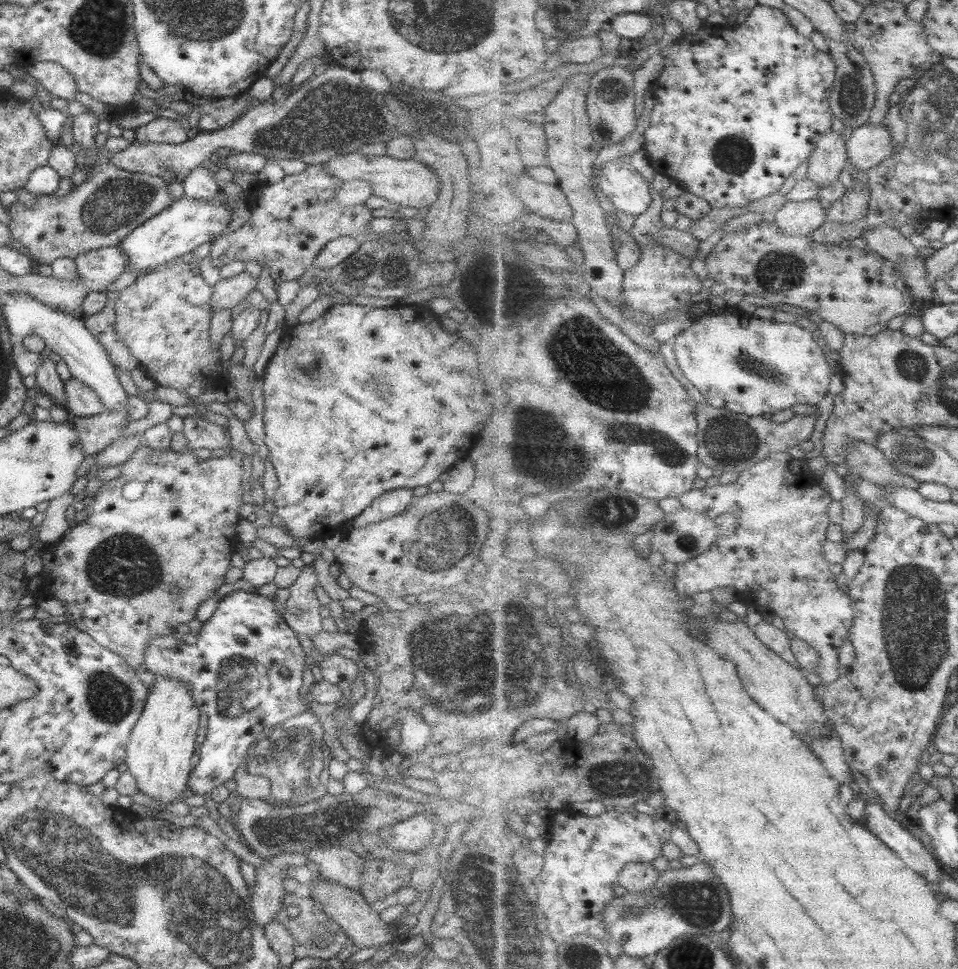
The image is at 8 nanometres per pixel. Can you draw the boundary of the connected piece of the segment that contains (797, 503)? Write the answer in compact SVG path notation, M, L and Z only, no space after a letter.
M778 454L761 459L759 463L739 474L738 479L731 484L707 486L701 490L694 489L682 494L679 500L685 508L706 514L715 520L718 515L734 514L741 524L735 534L719 536L709 551L676 566L676 592L690 596L695 592L709 592L720 586L733 586L739 592L747 592L749 598L761 606L770 608L791 630L795 636L806 640L819 653L822 659L815 672L815 681L829 688L840 677L839 648L845 639L849 640L849 631L856 616L856 607L848 593L841 590L835 575L829 570L829 560L823 556L823 546L827 542L829 530L829 506L835 497L821 484L818 476L808 470L795 474L789 470L791 454Z

